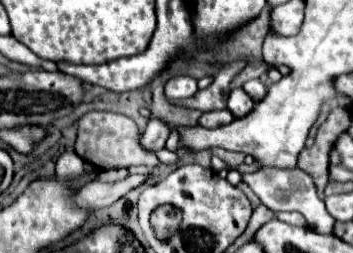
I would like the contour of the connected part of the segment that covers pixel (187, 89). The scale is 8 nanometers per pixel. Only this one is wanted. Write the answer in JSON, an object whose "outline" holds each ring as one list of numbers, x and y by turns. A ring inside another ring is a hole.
{"outline":[[172,76,166,84,164,84,164,94,170,100,180,100,180,98,190,98,194,96,198,90,196,86,196,78,192,76]]}

